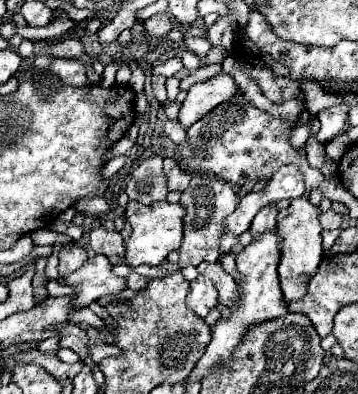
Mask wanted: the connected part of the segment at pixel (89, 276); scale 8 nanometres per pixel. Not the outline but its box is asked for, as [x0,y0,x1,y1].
[57,255,125,311]

